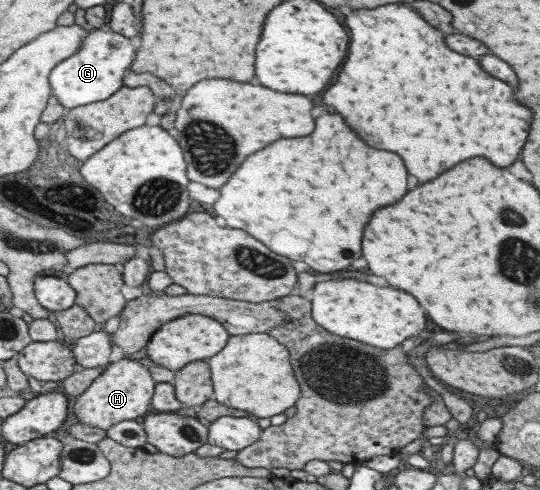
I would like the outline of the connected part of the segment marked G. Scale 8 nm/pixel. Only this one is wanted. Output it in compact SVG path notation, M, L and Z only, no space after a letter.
M106 26L90 27L80 50L58 62L48 75L51 96L64 108L90 105L109 98L123 86L123 75L135 55L135 41L112 32Z

